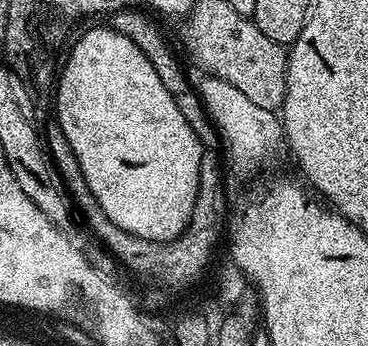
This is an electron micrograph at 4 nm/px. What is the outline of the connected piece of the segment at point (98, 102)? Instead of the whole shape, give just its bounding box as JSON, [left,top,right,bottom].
[55,26,202,241]

